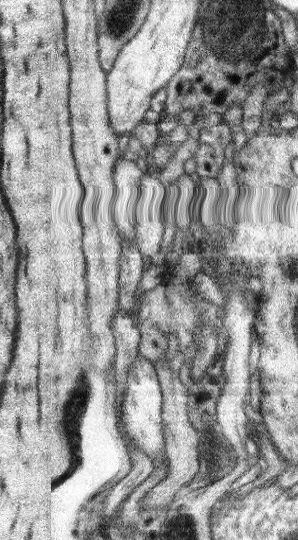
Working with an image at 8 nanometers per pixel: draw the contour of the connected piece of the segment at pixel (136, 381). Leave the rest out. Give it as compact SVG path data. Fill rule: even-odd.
M140 357L138 365L131 371L129 375L129 389L126 394L121 395L121 385L119 385L119 391L117 397L125 397L122 407L122 421L121 416L117 416L118 432L124 432L126 436L124 440L127 441L127 453L131 457L132 469L135 467L133 459L135 459L134 451L137 448L143 448L147 450L155 460L155 465L158 465L158 469L163 466L171 467L172 463L169 459L167 451L167 436L166 430L166 392L165 387L162 384L160 373L158 372L157 363L152 359ZM122 426L122 431L119 427Z

